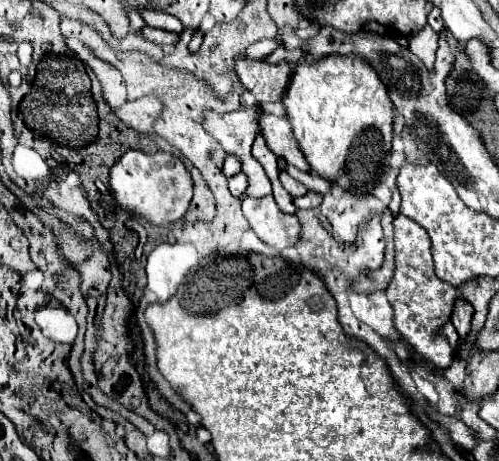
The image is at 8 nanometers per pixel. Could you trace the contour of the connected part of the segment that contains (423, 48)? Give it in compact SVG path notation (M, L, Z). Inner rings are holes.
M427 25L427 27L421 29L417 35L409 37L409 51L423 61L425 69L431 69L431 65L435 63L437 33Z

